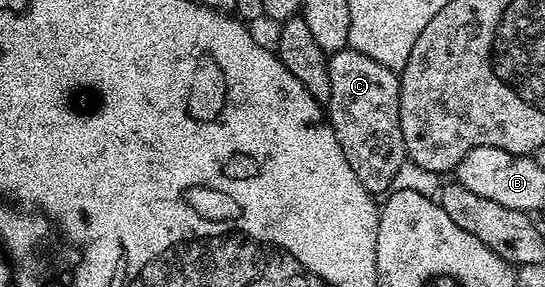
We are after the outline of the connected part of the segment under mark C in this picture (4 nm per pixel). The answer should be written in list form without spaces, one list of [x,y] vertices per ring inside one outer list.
[[[354,47],[338,50],[328,58],[328,62],[329,125],[349,156],[351,167],[365,190],[374,195],[384,194],[390,188],[388,185],[396,179],[401,164],[407,161],[401,126],[400,76],[388,64],[381,64],[373,56]]]

